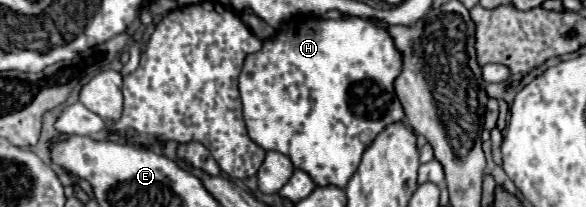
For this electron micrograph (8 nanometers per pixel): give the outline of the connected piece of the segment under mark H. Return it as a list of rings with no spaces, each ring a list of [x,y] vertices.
[[[296,17],[288,23],[284,23],[284,27],[280,27],[272,39],[264,41],[264,45],[258,53],[248,55],[244,61],[244,69],[240,73],[240,97],[242,97],[242,105],[244,105],[244,121],[248,127],[248,135],[254,143],[264,147],[266,151],[278,151],[278,153],[284,153],[286,157],[290,157],[294,167],[306,171],[314,179],[316,185],[320,185],[320,187],[334,185],[334,187],[344,189],[348,179],[358,169],[362,153],[372,145],[374,137],[378,133],[382,133],[388,125],[404,121],[402,105],[398,103],[398,97],[396,97],[394,87],[392,87],[398,73],[400,73],[400,53],[396,51],[390,35],[384,29],[378,29],[374,23],[370,23],[366,19],[356,19],[356,17],[338,19],[338,21],[318,19],[318,17]]]

